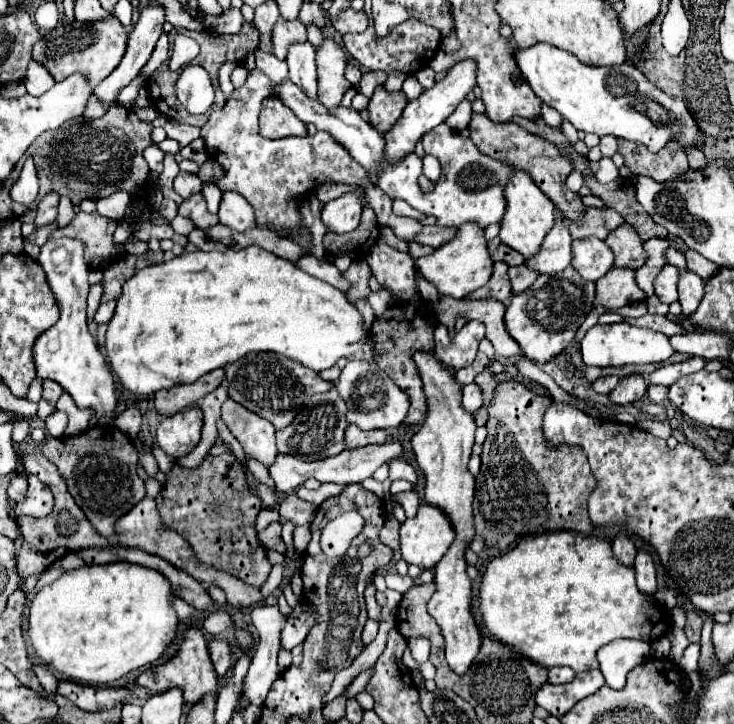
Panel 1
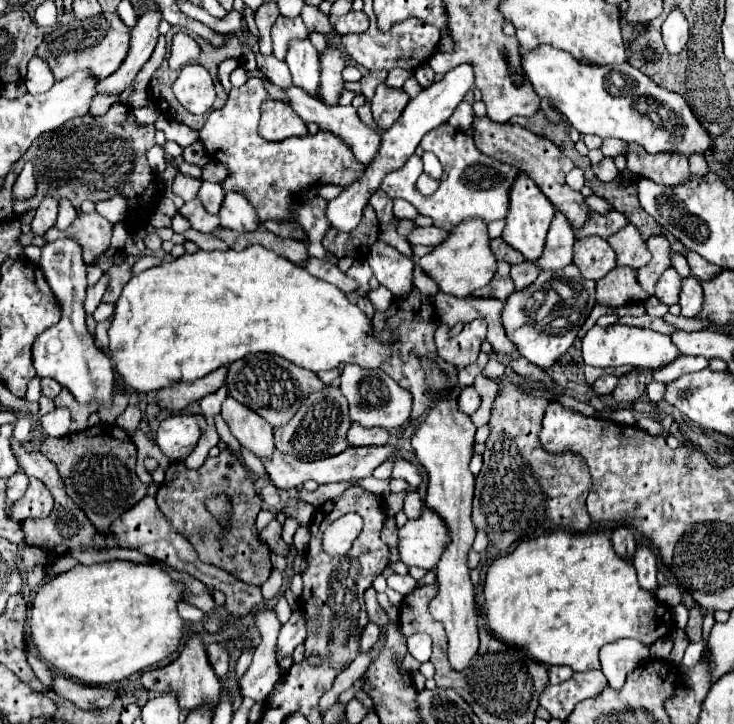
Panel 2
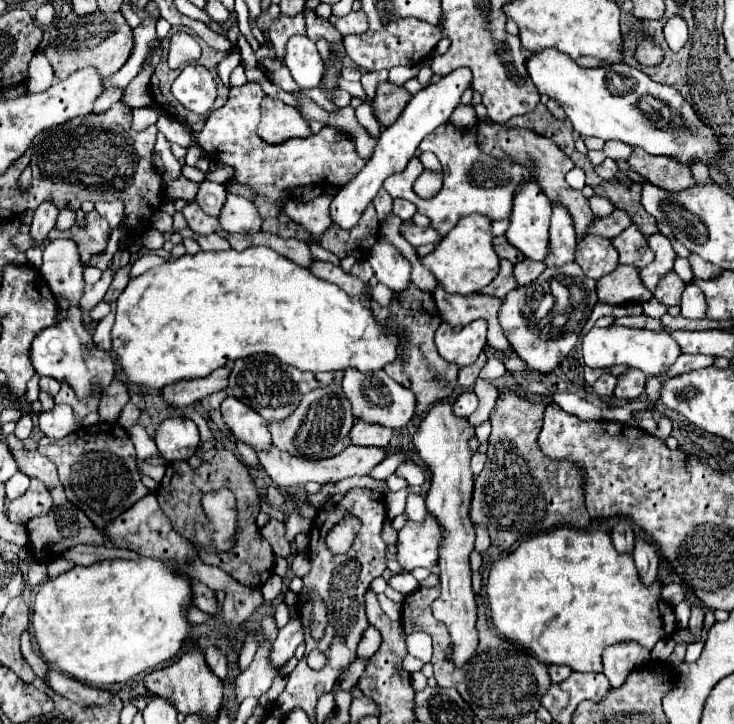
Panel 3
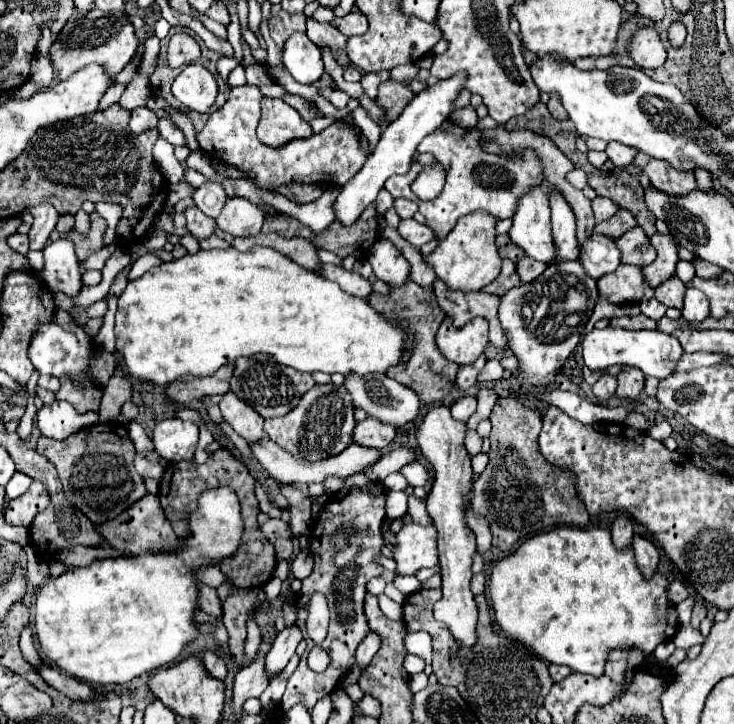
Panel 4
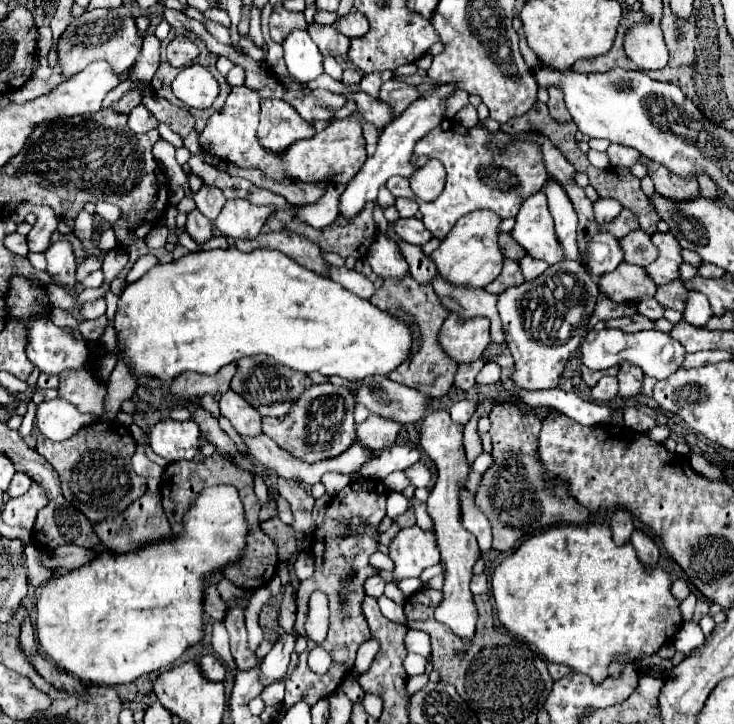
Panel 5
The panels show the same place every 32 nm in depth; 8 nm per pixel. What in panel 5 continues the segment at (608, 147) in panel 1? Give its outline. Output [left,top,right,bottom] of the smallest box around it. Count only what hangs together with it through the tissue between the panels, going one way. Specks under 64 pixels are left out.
[608,144,640,166]

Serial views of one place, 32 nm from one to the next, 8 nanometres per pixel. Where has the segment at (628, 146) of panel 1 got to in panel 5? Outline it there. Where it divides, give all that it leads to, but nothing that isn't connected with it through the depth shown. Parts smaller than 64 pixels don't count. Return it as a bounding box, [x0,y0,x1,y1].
[640,158,700,200]

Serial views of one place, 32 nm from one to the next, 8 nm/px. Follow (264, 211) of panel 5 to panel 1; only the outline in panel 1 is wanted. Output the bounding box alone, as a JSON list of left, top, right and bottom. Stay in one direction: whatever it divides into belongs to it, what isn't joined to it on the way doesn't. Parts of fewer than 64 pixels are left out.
[218,192,256,232]

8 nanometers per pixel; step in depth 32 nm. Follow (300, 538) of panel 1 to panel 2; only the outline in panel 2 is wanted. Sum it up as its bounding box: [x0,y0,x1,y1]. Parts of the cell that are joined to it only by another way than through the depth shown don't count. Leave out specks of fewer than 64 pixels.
[294,526,310,554]

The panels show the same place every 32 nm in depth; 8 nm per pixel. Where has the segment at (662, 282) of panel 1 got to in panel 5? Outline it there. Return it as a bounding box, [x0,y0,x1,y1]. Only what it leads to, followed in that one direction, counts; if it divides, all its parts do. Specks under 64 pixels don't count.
[654,280,688,312]

